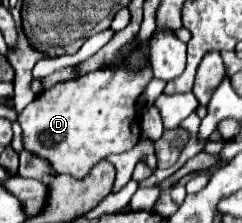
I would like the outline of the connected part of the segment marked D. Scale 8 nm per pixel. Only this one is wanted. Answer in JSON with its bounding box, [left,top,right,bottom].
[17,62,153,180]

